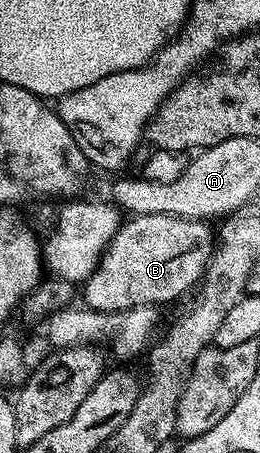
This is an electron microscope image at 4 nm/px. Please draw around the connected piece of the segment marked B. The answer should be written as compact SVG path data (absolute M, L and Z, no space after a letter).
M131 215L120 226L99 258L95 271L82 284L82 302L93 311L125 311L129 307L153 307L179 299L198 284L213 254L213 231L206 222L176 215Z

